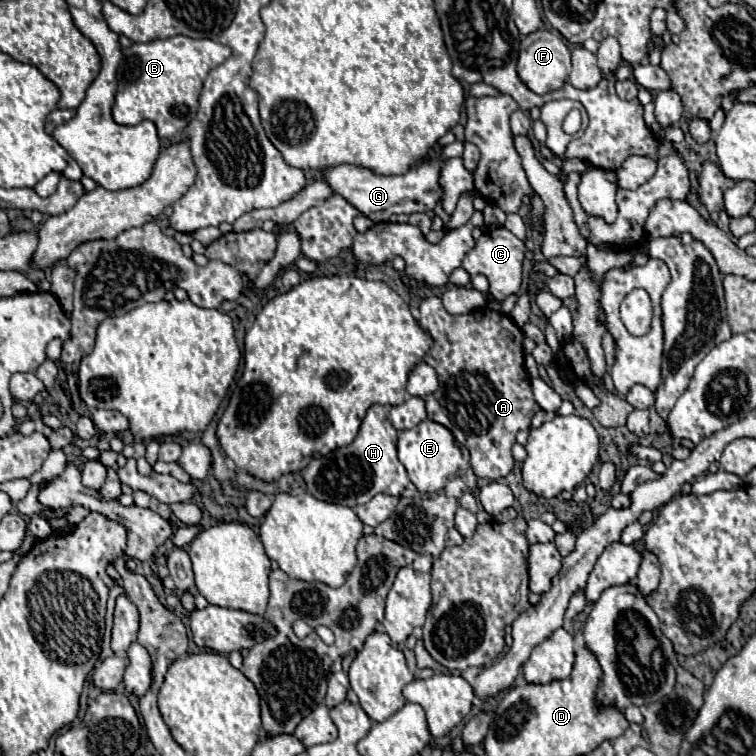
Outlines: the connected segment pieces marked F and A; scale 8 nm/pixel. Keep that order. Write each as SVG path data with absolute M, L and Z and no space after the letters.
M536 30L524 36L518 56L518 76L532 92L548 94L552 90L558 90L566 82L568 72L570 72L570 50L564 44L562 36L556 36L548 30Z
M426 298L420 304L420 320L424 332L432 338L432 348L424 354L424 362L430 364L440 378L440 388L426 398L430 412L428 418L446 426L454 438L470 450L470 464L480 478L498 480L504 478L512 466L512 444L516 442L518 430L530 428L532 416L540 410L534 400L530 376L524 368L524 348L522 348L522 330L514 324L514 320L502 312L494 312L490 308L480 308L470 314L452 316L444 310L440 298Z

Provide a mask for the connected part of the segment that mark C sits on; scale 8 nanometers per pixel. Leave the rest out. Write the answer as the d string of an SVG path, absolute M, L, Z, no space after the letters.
M494 228L486 230L476 248L466 254L462 268L468 270L470 276L484 274L490 280L490 294L498 300L504 300L510 294L518 294L520 284L522 284L522 260L524 260L524 242L518 240L512 232L506 228Z

